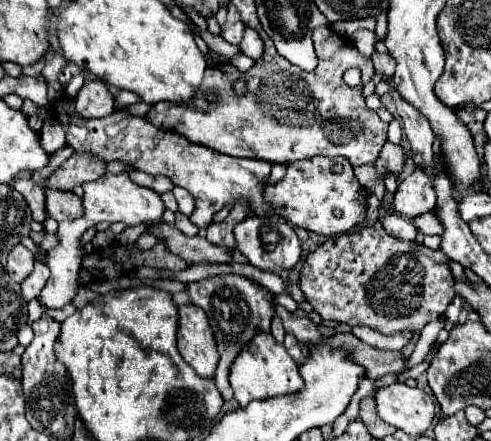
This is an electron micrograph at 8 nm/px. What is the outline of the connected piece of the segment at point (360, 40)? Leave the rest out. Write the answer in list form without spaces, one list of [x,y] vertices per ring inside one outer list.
[[[358,30],[358,32],[352,34],[350,42],[352,42],[366,58],[372,56],[372,52],[374,52],[374,32],[370,32],[370,30]]]

